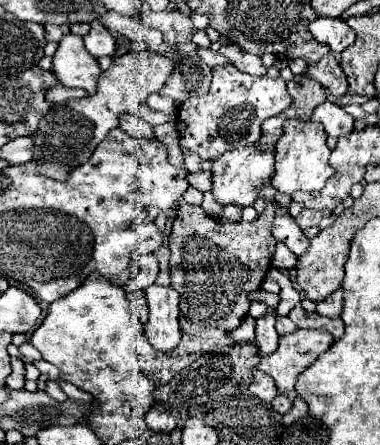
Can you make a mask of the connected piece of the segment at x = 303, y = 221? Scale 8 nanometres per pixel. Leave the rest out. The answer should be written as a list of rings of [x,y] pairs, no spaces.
[[[304,209],[295,219],[301,230],[307,230],[311,226],[317,226],[325,216],[329,216],[329,210]]]

